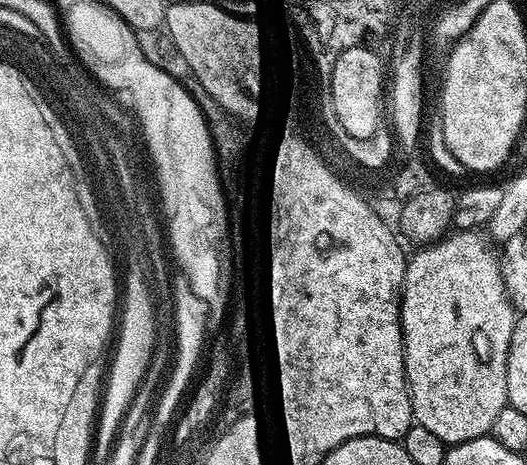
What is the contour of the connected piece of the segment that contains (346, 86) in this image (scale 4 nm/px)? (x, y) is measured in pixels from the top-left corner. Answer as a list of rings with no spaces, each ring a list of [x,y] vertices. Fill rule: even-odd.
[[[360,44],[339,52],[334,58],[334,65],[329,100],[334,103],[334,113],[342,124],[341,132],[356,139],[367,139],[380,129],[382,119],[384,121],[384,90],[378,85],[383,76],[383,58]]]

